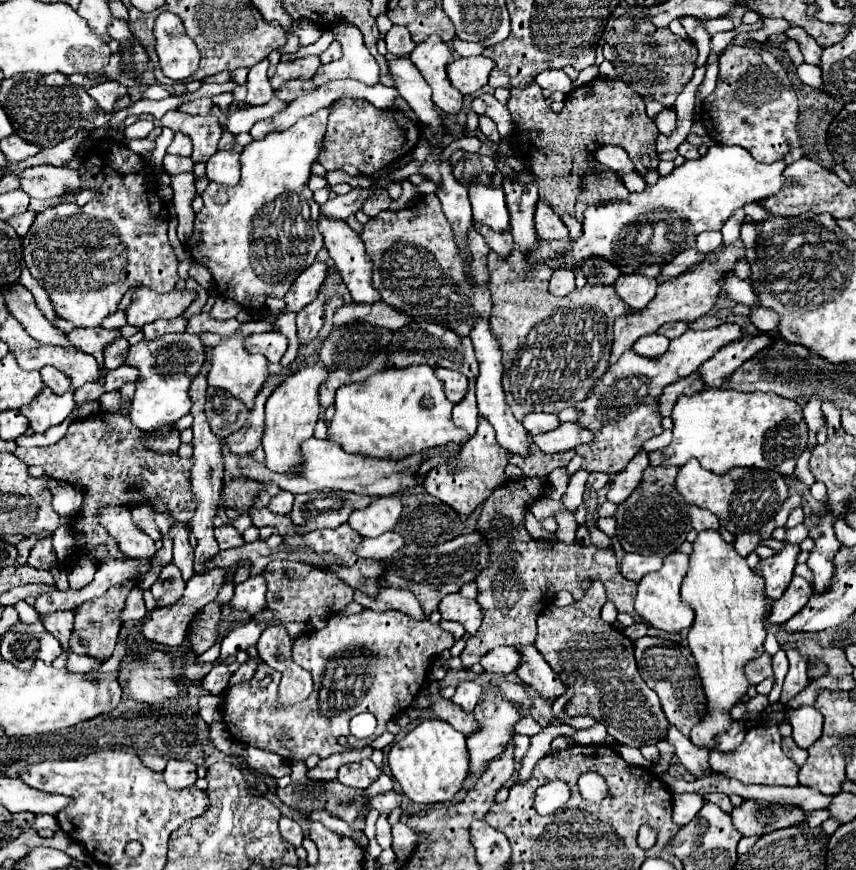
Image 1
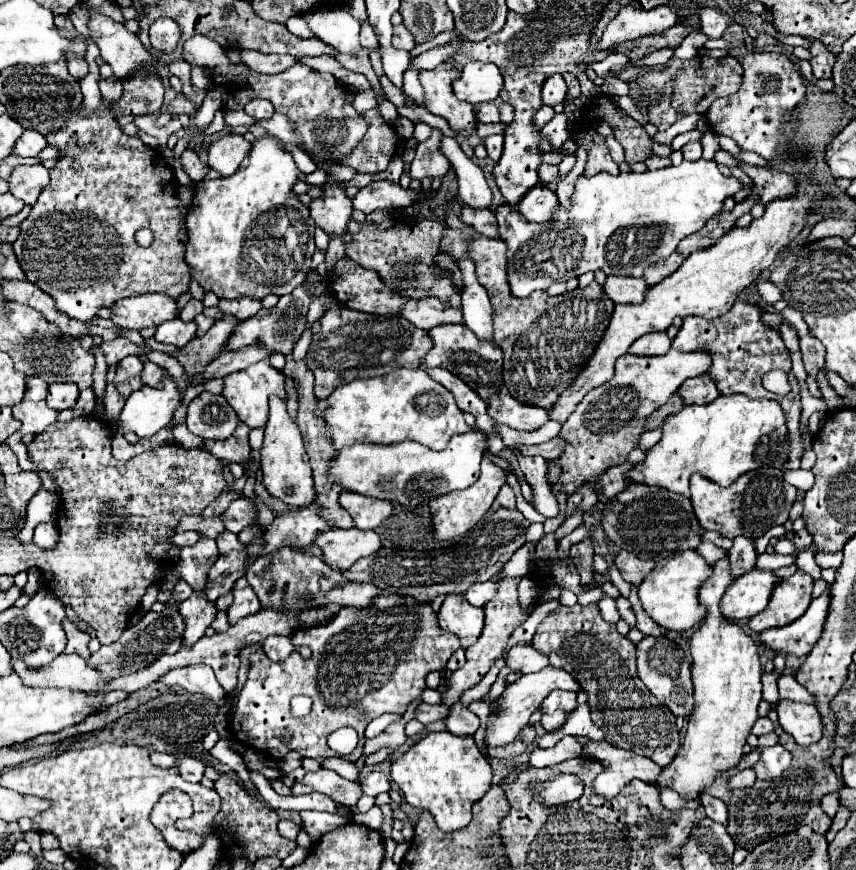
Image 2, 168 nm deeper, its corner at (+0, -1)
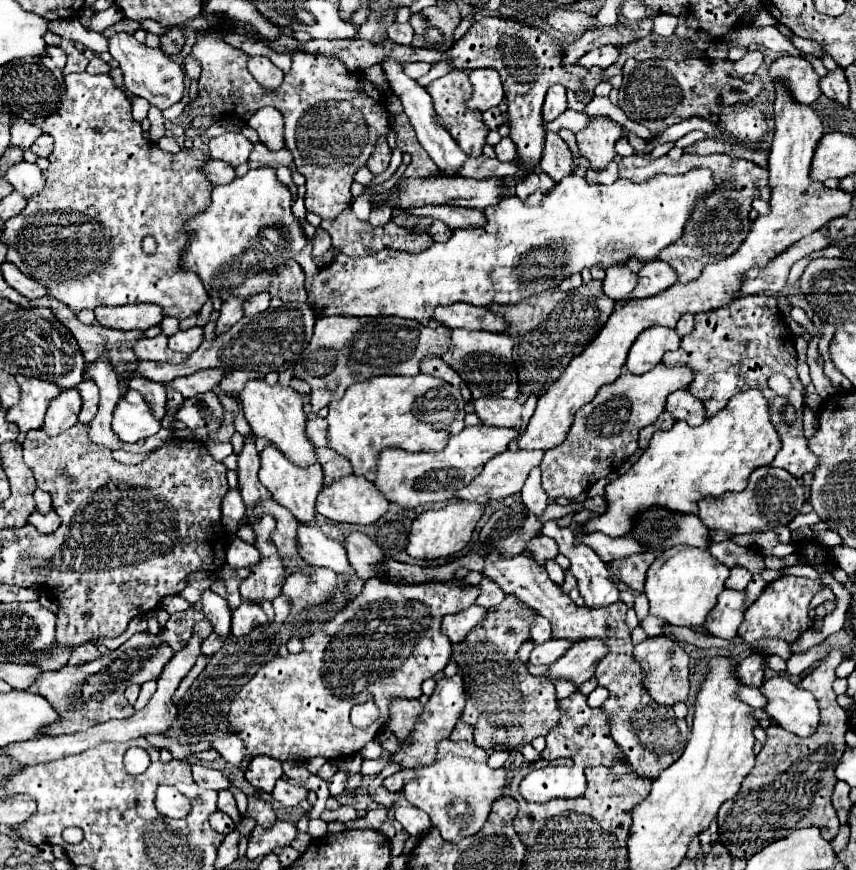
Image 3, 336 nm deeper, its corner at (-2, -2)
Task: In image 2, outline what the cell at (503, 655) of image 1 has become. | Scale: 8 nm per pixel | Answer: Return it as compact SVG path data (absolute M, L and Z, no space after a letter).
M523 645L523 647L513 647L507 657L507 665L511 671L521 671L521 673L535 673L541 671L543 667L549 665L547 657L539 653L533 645Z

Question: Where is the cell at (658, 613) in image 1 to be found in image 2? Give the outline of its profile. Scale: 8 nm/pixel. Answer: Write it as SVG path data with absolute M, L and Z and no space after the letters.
M683 551L673 559L659 563L639 585L639 599L649 617L669 631L687 631L705 617L705 609L697 601L697 589L711 577L713 567L695 551Z

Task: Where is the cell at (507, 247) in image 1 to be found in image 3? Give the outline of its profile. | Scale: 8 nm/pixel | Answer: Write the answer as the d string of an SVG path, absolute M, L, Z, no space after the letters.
M423 206L423 208L411 208L407 210L415 216L429 216L435 220L445 222L451 230L455 228L469 228L469 226L485 226L485 214L483 210L475 208L461 208L461 206Z

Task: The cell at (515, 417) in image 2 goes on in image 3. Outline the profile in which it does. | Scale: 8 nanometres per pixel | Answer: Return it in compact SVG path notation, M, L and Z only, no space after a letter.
M479 398L479 400L475 400L475 414L487 426L517 428L523 424L521 412L523 412L523 404L517 398L515 400L507 400L507 398Z

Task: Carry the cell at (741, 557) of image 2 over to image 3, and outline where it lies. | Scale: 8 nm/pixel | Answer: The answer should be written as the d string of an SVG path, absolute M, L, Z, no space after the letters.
M733 566L731 568L731 576L725 582L725 588L733 588L733 590L745 590L747 584L751 580L751 572L743 566Z

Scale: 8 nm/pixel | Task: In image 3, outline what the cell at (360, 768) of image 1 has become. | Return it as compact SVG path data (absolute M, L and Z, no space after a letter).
M401 770L401 772L393 774L393 776L387 776L387 778L383 780L383 788L387 788L389 792L399 792L399 790L403 788L403 784L405 784L407 778L415 778L415 772L411 772L411 770Z

